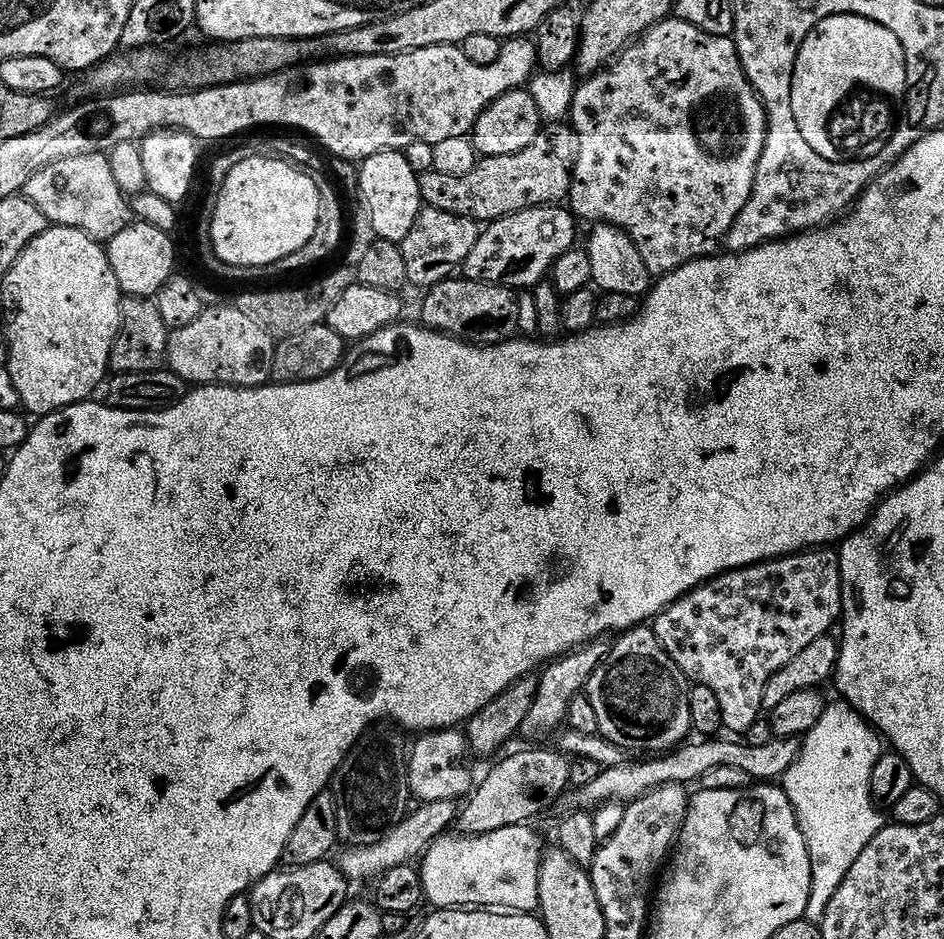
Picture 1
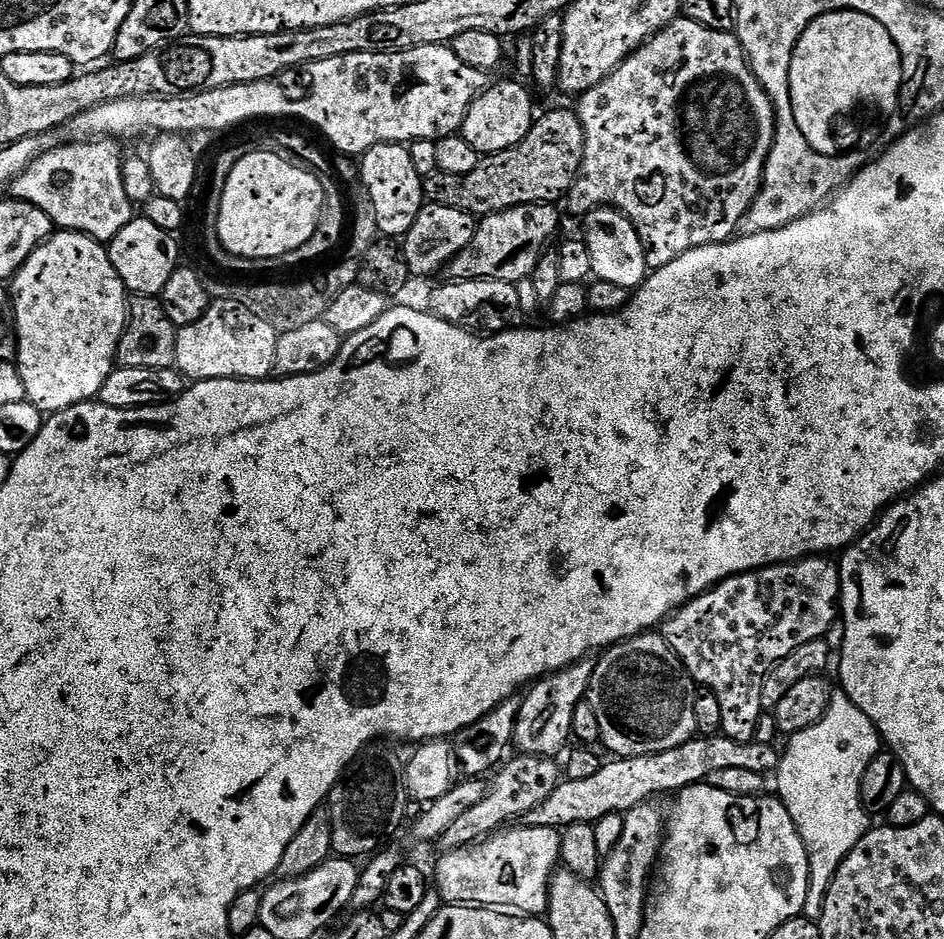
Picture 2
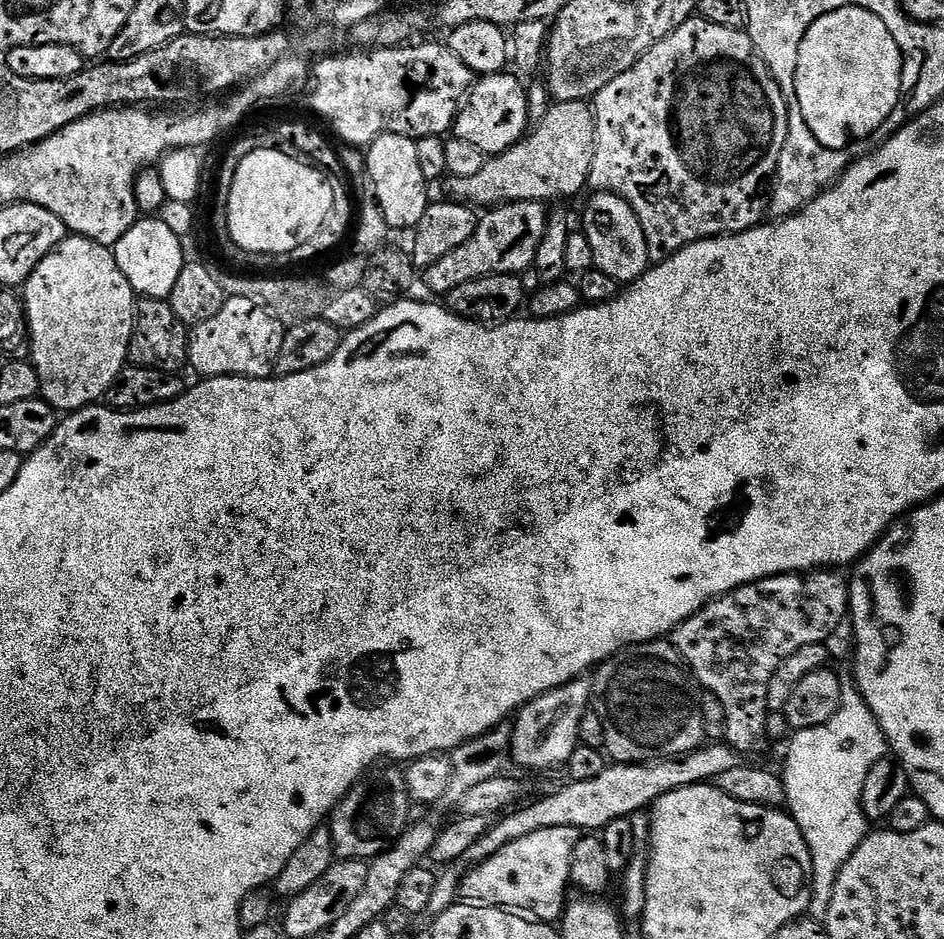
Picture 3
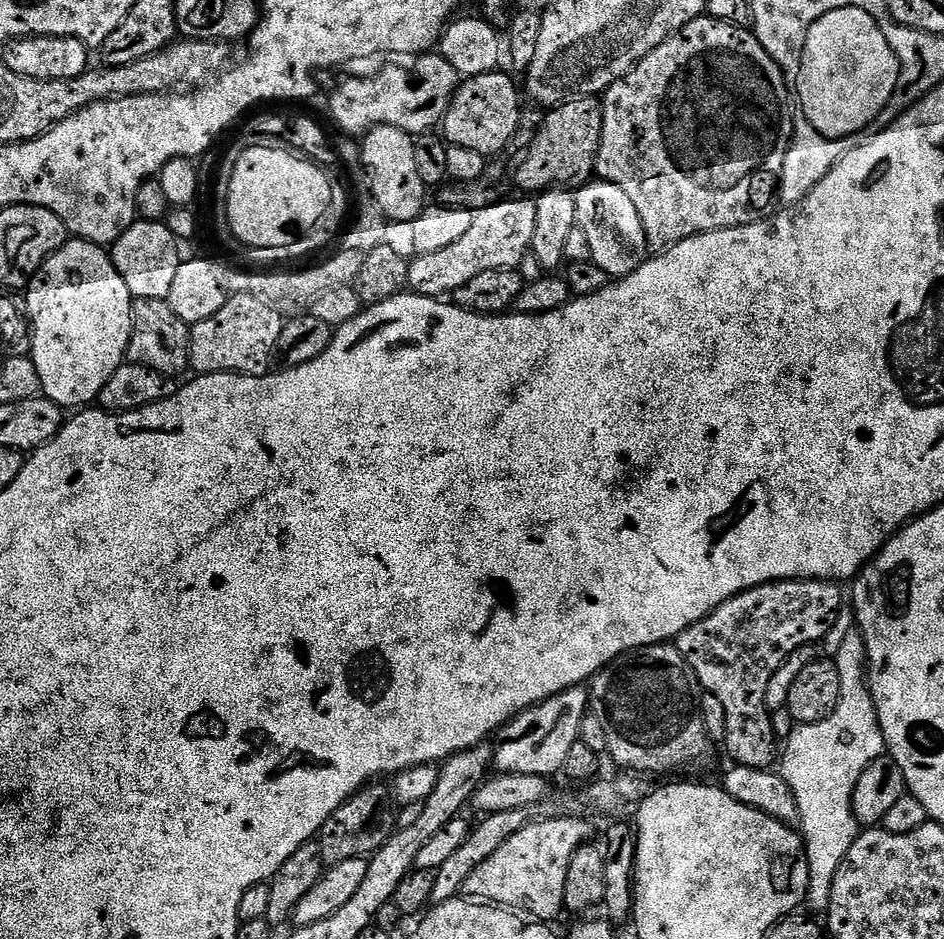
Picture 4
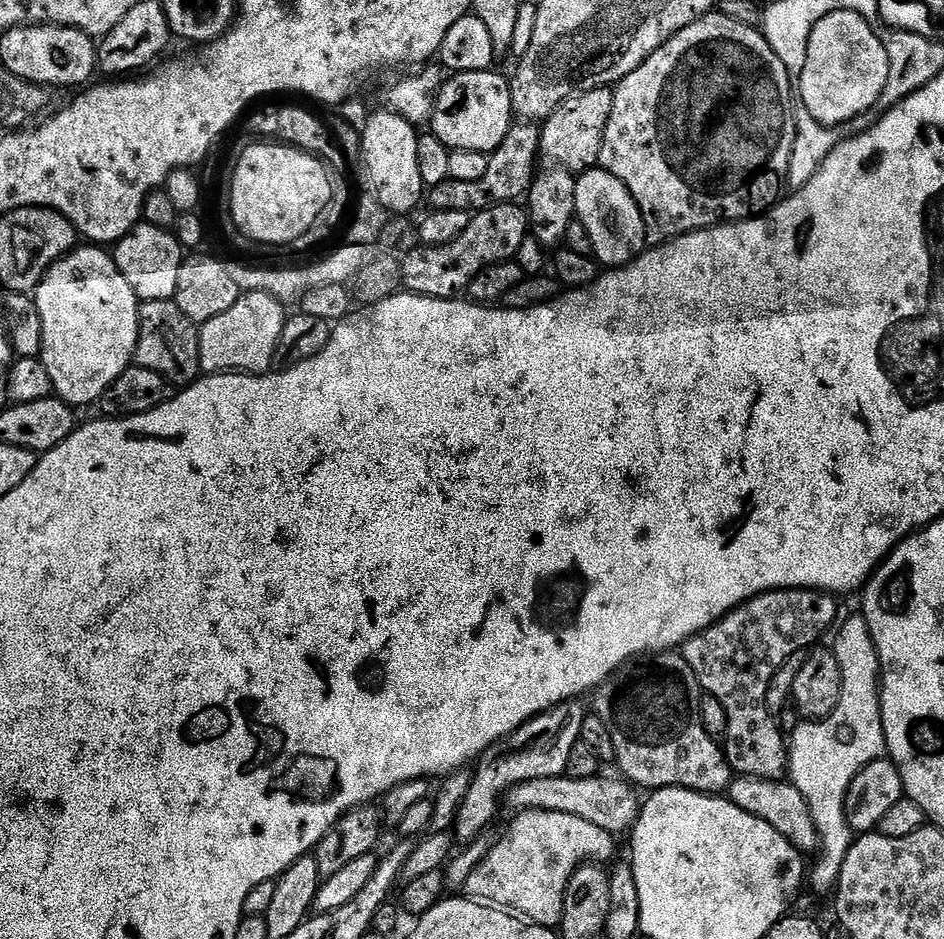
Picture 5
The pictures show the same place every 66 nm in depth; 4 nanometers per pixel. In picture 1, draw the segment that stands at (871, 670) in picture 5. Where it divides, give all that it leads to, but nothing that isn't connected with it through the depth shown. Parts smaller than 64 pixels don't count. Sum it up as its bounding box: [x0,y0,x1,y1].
[786,711,886,922]

